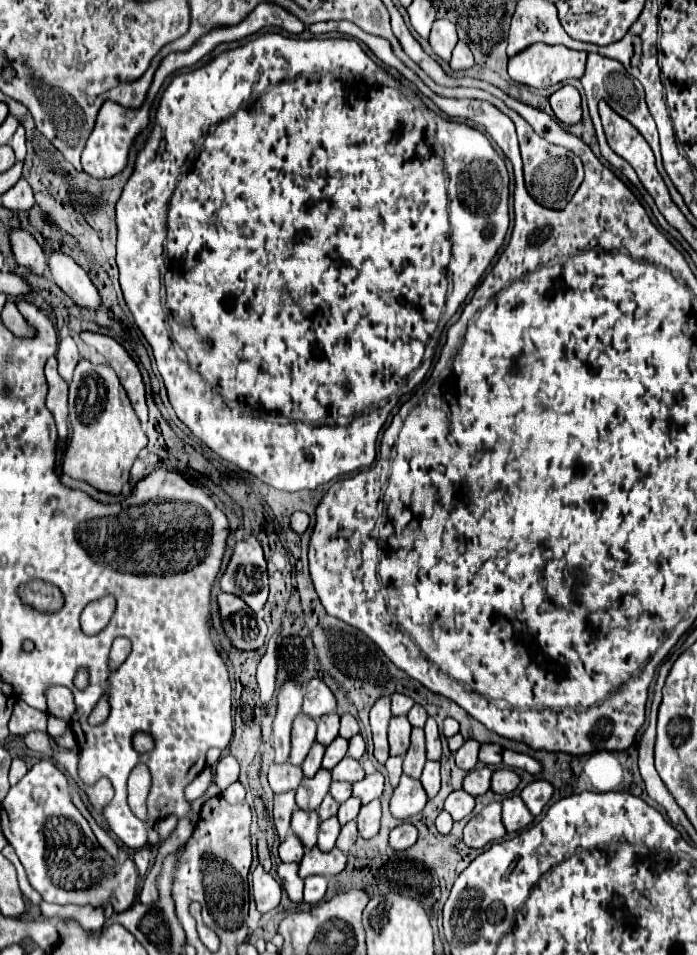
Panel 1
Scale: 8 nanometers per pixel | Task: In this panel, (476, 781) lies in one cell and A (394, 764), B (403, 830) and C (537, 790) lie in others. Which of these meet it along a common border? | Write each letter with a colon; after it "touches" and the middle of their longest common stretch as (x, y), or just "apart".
A: apart
B: apart
C: apart

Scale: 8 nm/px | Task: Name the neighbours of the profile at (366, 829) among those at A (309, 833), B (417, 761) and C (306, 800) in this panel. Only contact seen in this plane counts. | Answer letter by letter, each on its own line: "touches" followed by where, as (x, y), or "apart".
A: apart
B: apart
C: apart

